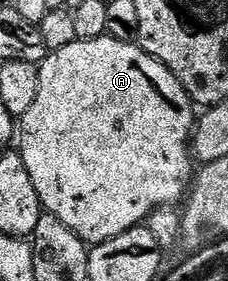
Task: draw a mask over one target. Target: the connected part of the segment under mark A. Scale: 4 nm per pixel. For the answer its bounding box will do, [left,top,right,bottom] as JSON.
[20,38,196,244]

